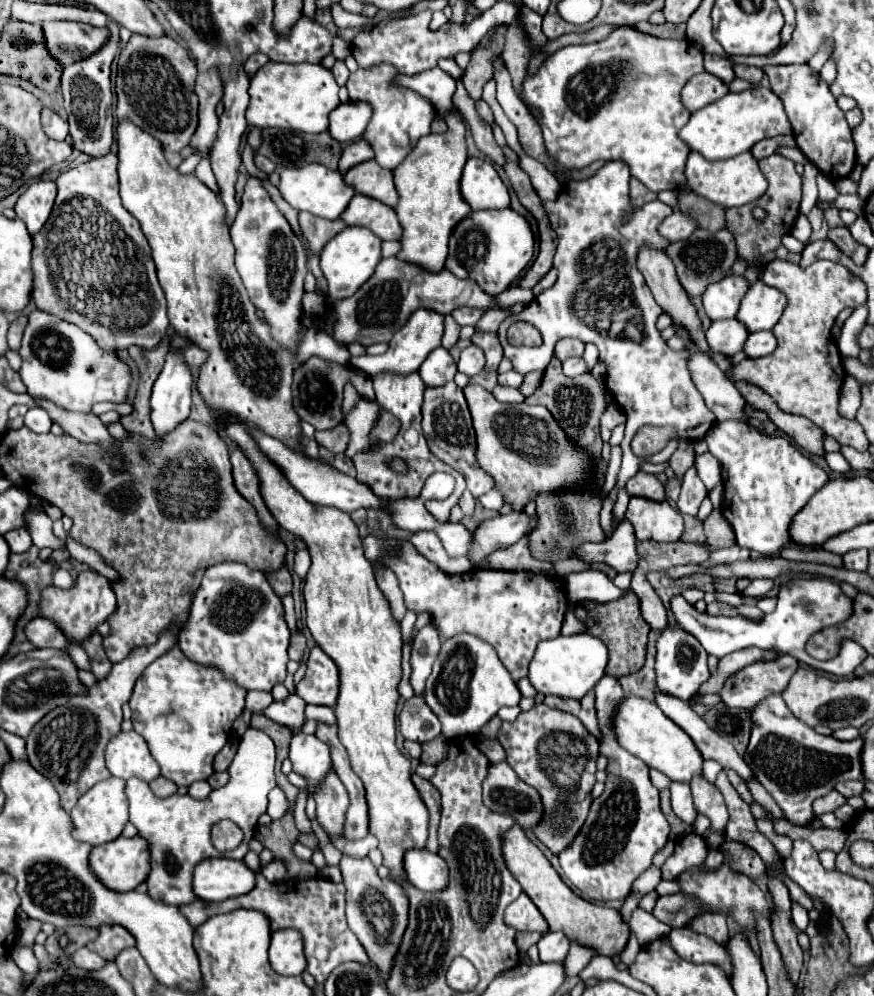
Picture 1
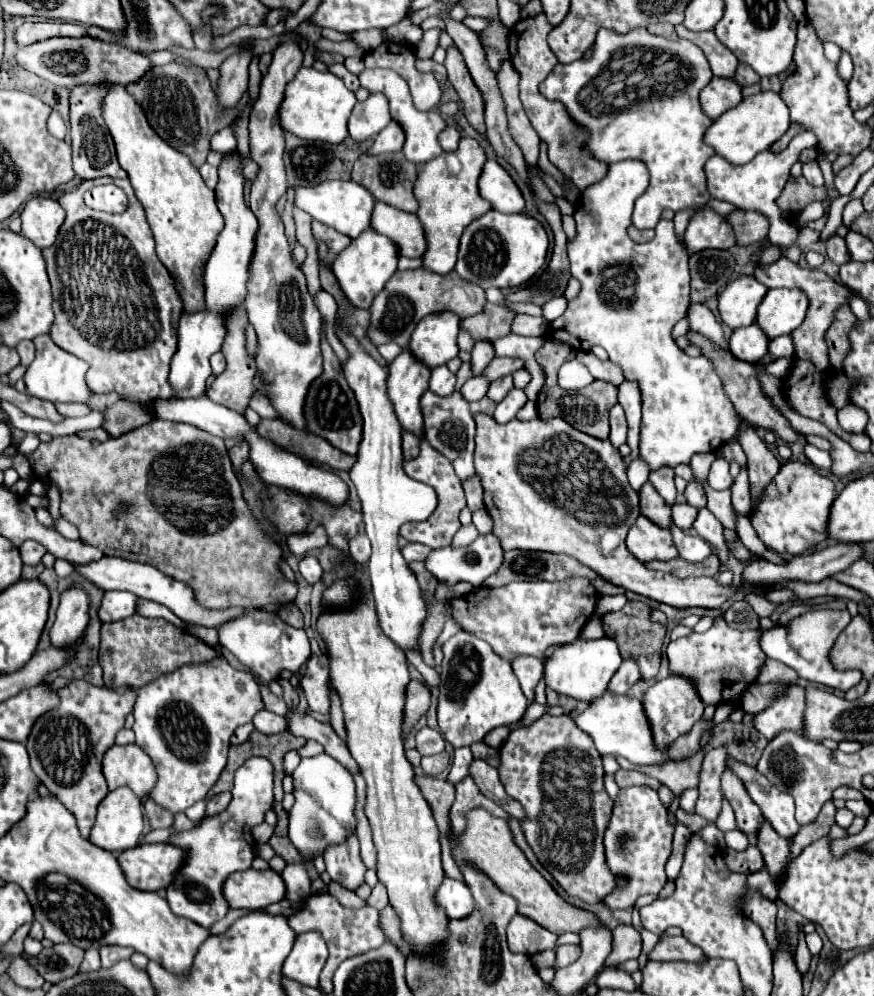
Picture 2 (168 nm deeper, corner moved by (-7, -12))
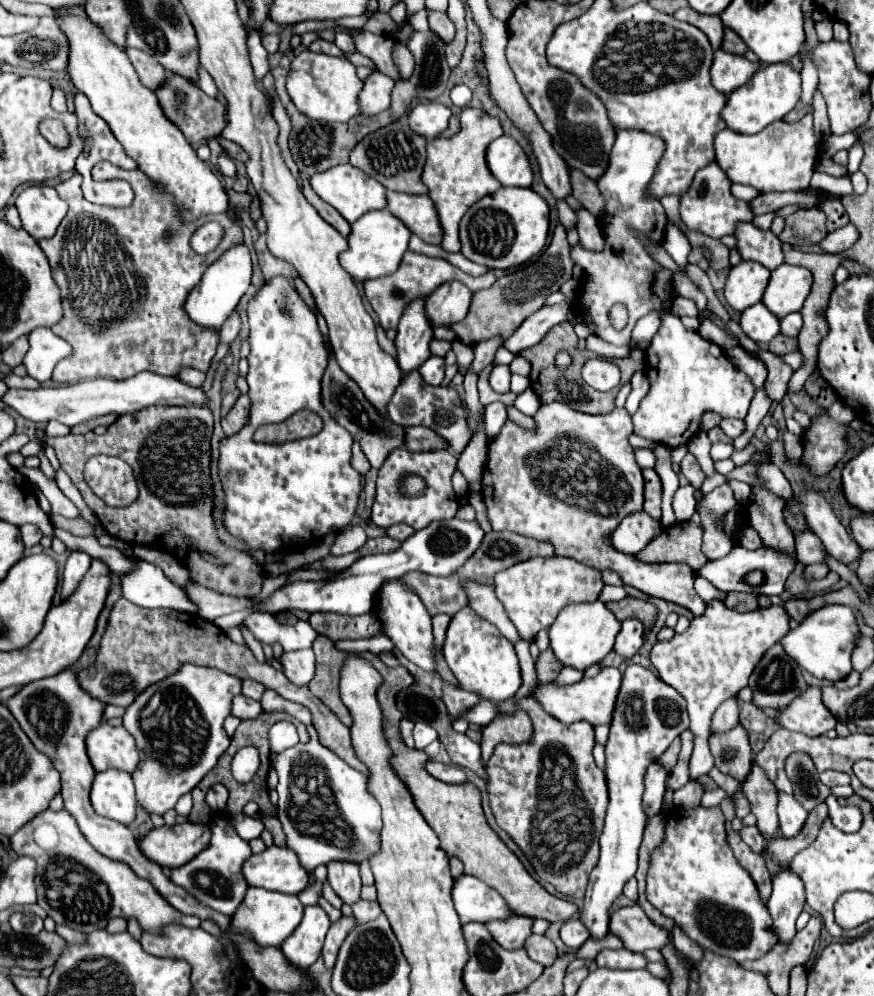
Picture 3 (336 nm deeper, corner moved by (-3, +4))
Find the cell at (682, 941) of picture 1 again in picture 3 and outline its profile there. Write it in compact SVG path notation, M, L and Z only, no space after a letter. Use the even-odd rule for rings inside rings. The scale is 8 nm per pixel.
M633 904L633 906L625 906L625 908L619 908L615 910L611 916L609 916L609 932L615 934L621 942L623 942L623 948L631 950L631 952L645 952L649 948L663 948L667 944L667 932L659 926L655 926L641 910L639 904Z

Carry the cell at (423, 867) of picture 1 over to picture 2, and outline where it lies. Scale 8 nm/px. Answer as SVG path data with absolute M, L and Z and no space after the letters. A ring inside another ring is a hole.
M447 876L439 884L435 900L449 918L465 918L475 908L475 902L467 884L461 880L447 878Z

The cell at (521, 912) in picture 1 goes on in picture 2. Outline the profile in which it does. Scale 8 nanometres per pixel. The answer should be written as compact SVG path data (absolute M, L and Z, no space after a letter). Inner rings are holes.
M515 914L513 920L507 926L507 942L511 952L521 952L521 954L535 954L547 948L555 948L557 936L541 926L537 926L533 920L527 916Z

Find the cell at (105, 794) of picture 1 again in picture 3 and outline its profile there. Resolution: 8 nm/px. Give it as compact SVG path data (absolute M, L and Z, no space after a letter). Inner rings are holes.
M115 768L99 772L91 786L91 804L97 814L131 824L137 810L131 774Z

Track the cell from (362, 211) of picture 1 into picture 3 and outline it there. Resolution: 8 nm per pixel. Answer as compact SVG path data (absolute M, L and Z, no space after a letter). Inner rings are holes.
M387 192L387 208L411 228L413 234L423 238L427 244L439 246L443 240L441 222L435 204L429 196L411 196L399 192Z

